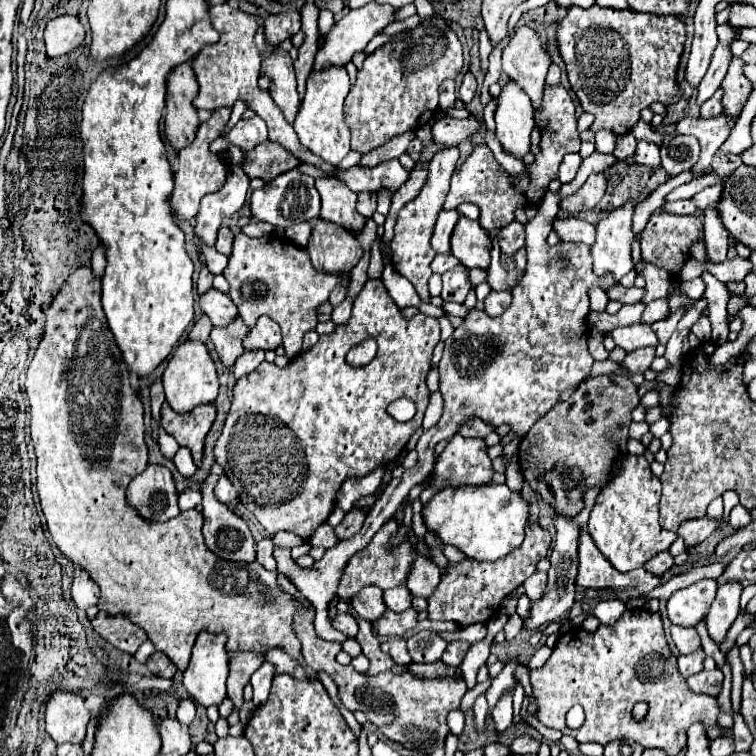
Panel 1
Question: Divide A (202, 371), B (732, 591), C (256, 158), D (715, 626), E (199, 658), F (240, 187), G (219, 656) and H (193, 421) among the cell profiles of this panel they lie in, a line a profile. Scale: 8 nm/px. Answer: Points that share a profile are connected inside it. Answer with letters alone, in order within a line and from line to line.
A
B D
C
E G
F
H

